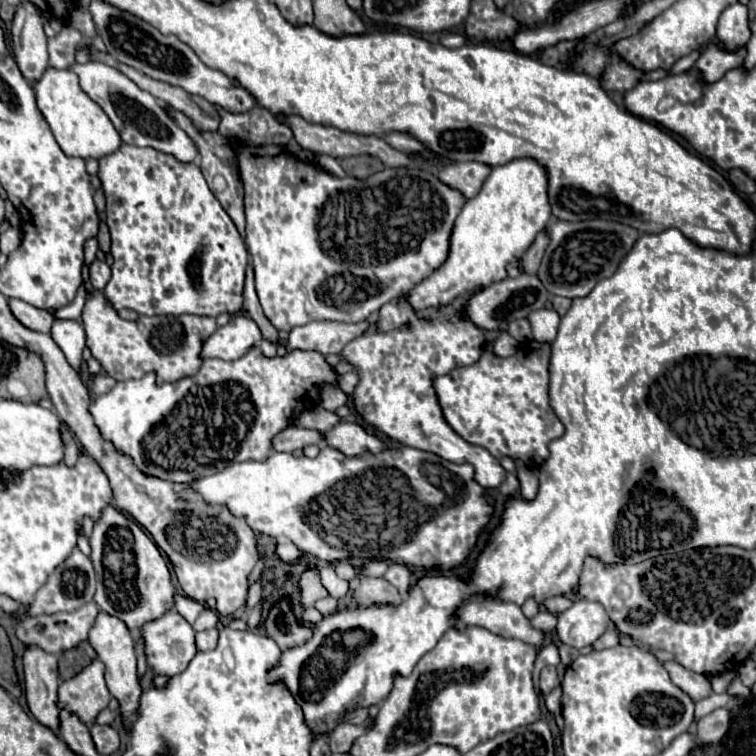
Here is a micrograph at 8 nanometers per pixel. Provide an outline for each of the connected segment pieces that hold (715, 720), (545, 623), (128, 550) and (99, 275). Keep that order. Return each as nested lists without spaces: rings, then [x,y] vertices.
[[[716,709],[698,721],[696,735],[702,743],[720,743],[722,737],[728,733],[728,727],[730,727],[728,709]]]
[[[540,609],[540,613],[530,619],[530,623],[532,623],[536,629],[542,629],[542,631],[546,631],[546,633],[554,633],[558,619],[556,619],[556,615],[552,615],[550,611]]]
[[[106,507],[106,513],[94,523],[90,547],[90,559],[96,571],[94,603],[104,613],[118,617],[132,633],[138,633],[146,623],[152,623],[174,609],[176,585],[172,573],[156,543],[136,521],[114,507]]]
[[[96,259],[96,261],[90,265],[90,283],[92,283],[92,287],[94,287],[96,291],[102,291],[108,281],[110,281],[110,267],[108,267],[104,261]]]

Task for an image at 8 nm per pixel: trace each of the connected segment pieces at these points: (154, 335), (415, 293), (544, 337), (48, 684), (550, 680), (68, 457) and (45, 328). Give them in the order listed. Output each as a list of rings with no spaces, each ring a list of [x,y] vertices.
[[[96,293],[90,299],[86,299],[82,321],[86,331],[86,345],[90,347],[92,355],[100,361],[102,369],[118,381],[138,379],[150,371],[156,373],[158,381],[176,381],[178,377],[186,377],[186,373],[194,373],[194,371],[172,371],[172,353],[180,357],[180,361],[196,365],[202,341],[206,341],[206,337],[214,333],[214,329],[218,327],[214,317],[198,317],[198,315],[178,315],[178,317],[140,315],[138,321],[124,321],[116,315],[114,309],[110,309],[110,305],[106,305],[106,297],[102,297],[102,293]]]
[[[514,159],[508,165],[494,167],[480,193],[464,203],[458,213],[448,237],[448,255],[444,263],[424,275],[402,299],[406,299],[414,311],[442,309],[456,301],[458,295],[504,281],[508,277],[506,265],[518,263],[534,237],[552,219],[546,185],[546,171],[534,159]]]
[[[538,309],[538,311],[530,313],[526,319],[532,327],[532,335],[534,335],[536,341],[552,343],[556,339],[556,333],[558,333],[558,327],[560,327],[560,317],[558,317],[556,311]]]
[[[26,645],[24,675],[26,675],[26,699],[32,715],[40,725],[48,727],[58,737],[62,737],[56,657],[52,653],[46,653],[38,645]]]
[[[546,667],[546,669],[542,669],[542,673],[540,673],[540,691],[544,693],[544,695],[548,695],[556,685],[558,685],[558,677],[556,677],[556,667]]]
[[[66,425],[60,427],[60,435],[64,441],[64,461],[66,461],[66,465],[74,465],[78,459],[78,441]]]
[[[8,299],[8,307],[12,315],[28,329],[38,331],[38,333],[50,333],[50,327],[54,323],[54,317],[44,311],[44,309],[34,309],[32,305],[18,301],[18,299]]]

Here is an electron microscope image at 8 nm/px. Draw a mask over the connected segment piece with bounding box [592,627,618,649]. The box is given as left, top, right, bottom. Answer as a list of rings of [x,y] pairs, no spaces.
[[[612,627],[608,633],[604,633],[592,647],[594,649],[606,649],[606,647],[614,647],[618,645],[618,631]]]

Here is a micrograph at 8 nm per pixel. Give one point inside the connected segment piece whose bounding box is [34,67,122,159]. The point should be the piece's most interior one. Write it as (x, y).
(81, 128)

